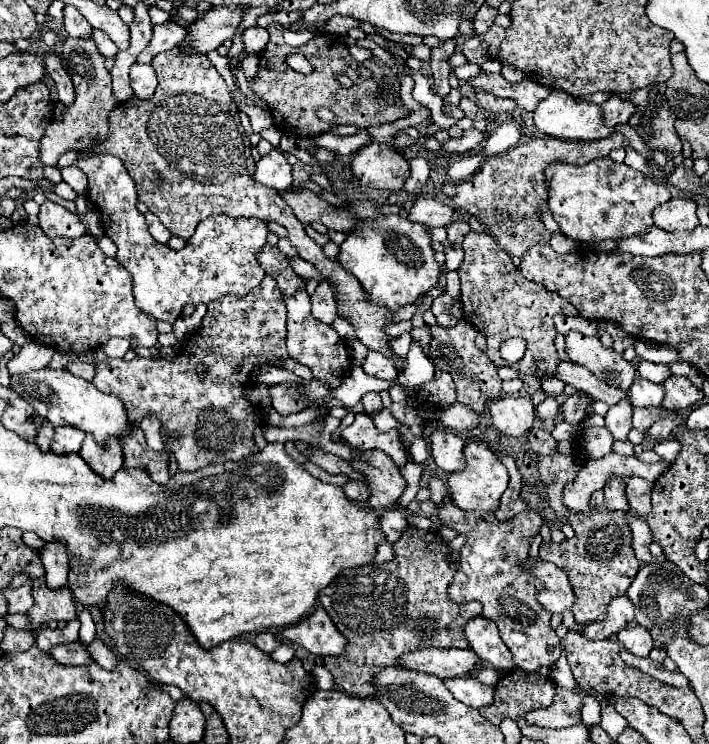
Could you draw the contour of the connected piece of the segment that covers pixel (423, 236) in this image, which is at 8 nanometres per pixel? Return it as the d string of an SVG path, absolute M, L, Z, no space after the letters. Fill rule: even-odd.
M392 214L360 220L356 230L352 230L352 234L348 234L340 244L338 262L360 280L362 288L370 296L370 302L398 310L416 302L418 296L426 294L432 286L438 284L440 264L434 256L436 250L432 248L428 228Z

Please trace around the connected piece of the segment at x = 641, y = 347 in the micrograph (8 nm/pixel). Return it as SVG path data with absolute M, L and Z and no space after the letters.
M634 340L634 348L636 354L644 360L650 362L662 362L662 364L670 364L678 360L676 348L668 346L668 344L650 344L648 340Z

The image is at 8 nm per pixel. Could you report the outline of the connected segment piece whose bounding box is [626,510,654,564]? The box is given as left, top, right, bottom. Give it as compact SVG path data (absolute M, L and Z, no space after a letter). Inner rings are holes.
M632 510L626 512L628 516L628 526L632 530L632 536L634 536L634 552L636 552L636 558L644 564L650 564L654 558L648 550L648 546L652 544L652 532L650 532L650 526L646 522L646 518L638 518Z

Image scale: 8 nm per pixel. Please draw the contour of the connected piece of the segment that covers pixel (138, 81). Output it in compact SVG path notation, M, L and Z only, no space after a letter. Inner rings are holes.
M136 62L130 68L130 82L134 88L134 96L140 100L148 100L154 94L156 84L158 84L158 78L156 78L156 72L152 70L152 64Z

